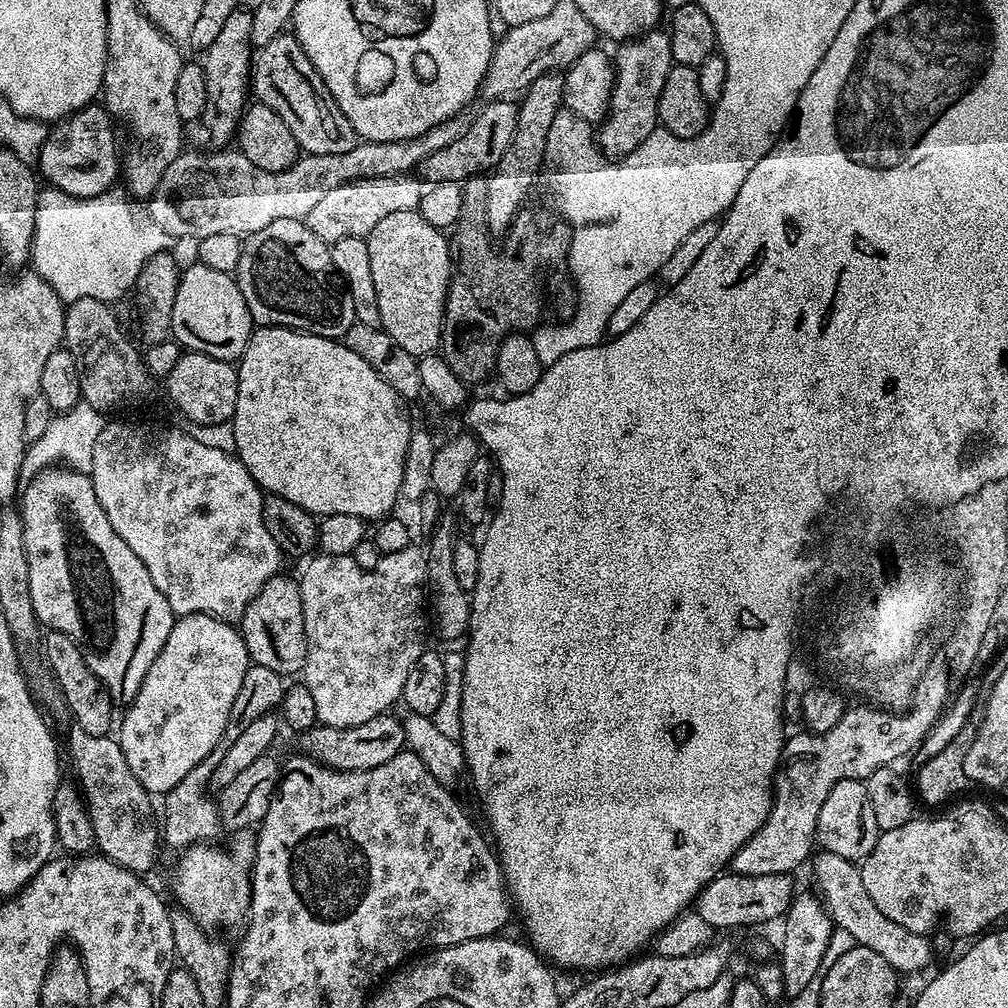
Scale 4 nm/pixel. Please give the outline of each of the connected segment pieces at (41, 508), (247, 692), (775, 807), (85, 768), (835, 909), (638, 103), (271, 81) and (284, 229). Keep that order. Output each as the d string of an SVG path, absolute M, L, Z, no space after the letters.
M49 466L35 478L27 481L22 492L22 500L23 496L24 505L19 505L18 511L20 519L24 522L26 566L30 566L30 602L34 606L34 614L45 629L66 634L79 646L86 666L90 666L94 678L98 678L98 682L102 682L102 686L110 694L113 705L127 706L131 704L132 699L138 694L138 690L142 690L142 678L146 678L146 670L150 670L150 666L154 666L154 658L158 658L162 646L166 646L166 638L174 623L170 602L166 602L162 590L158 590L158 586L154 586L154 578L150 578L150 570L146 570L146 566L142 566L142 558L138 558L138 554L134 554L134 550L130 550L130 546L126 546L126 542L122 542L122 538L118 538L118 530L114 530L114 526L110 526L110 518L106 518L106 510L102 510L102 506L98 502L98 494L94 494L91 475L75 472L73 468Z
M252 664L246 670L246 678L242 678L242 690L238 690L238 698L234 698L234 706L230 706L230 722L226 722L226 730L222 730L222 738L218 738L218 746L174 786L163 797L164 800L164 824L162 820L162 840L172 848L183 850L191 848L194 844L205 844L215 841L215 836L222 832L220 812L216 809L216 800L210 795L209 784L211 775L217 769L218 764L225 757L230 746L237 741L242 730L249 726L250 722L262 718L263 715L271 713L273 709L283 700L286 691L285 677L281 673L269 670L267 666Z
M804 730L801 733L800 737L789 735L785 739L780 766L772 781L772 809L766 822L732 856L730 868L737 876L795 873L795 868L813 855L818 810L822 810L826 794L830 794L840 780L867 781L868 776L879 769L876 762L868 758L838 758L826 744L826 732L813 734Z
M72 726L69 727L68 732L68 752L66 748L66 756L72 759L72 768L76 771L76 777L74 777L75 783L80 789L80 793L84 795L84 805L88 808L90 814L90 822L94 826L94 838L96 839L96 848L98 849L99 855L107 856L112 863L122 866L126 870L137 874L148 874L152 868L152 863L156 860L156 840L158 844L158 824L152 821L152 800L153 797L144 789L142 782L138 782L138 778L134 778L134 773L130 771L130 765L126 762L126 754L122 754L120 749L119 739L113 738L111 735L106 736L95 736L94 734L86 734L86 730Z
M822 850L813 857L811 864L812 876L818 886L816 892L821 903L833 923L839 928L848 930L859 947L874 950L900 974L918 972L934 960L931 939L927 935L906 930L904 926L899 926L878 910L862 883L859 867L853 861Z
M649 30L627 42L614 52L614 79L612 97L608 103L608 115L598 128L598 147L605 157L629 156L658 126L656 111L662 86L666 86L666 74L674 63L670 35L667 31Z
M281 34L272 39L265 48L255 53L251 62L251 91L259 103L270 106L286 126L290 126L290 134L294 134L297 149L307 155L314 154L346 154L346 150L354 150L358 137L354 126L342 114L342 110L334 102L326 82L314 70L314 62L306 58L302 46L295 35Z
M278 218L278 222L270 222L270 226L262 226L262 230L252 233L244 240L242 258L234 275L236 285L242 290L242 298L246 298L246 306L257 325L294 328L298 332L340 340L346 330L357 323L354 298L350 298L344 279L336 272L331 247L322 238L318 238L318 234L314 234L314 230L310 230L304 220Z

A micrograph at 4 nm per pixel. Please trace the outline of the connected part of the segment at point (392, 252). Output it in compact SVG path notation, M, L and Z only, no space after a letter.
M398 210L398 214L382 218L366 238L374 290L378 293L380 327L402 350L417 358L439 349L444 329L448 283L454 271L454 252L448 249L444 236L441 229L426 222L420 211Z

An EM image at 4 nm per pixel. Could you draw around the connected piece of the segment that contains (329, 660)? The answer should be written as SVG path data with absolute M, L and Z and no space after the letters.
M409 546L395 554L383 555L373 571L362 570L352 556L324 553L315 556L307 561L309 564L298 582L308 643L302 682L314 698L320 724L335 728L362 726L362 722L370 722L370 718L385 715L391 709L388 707L403 697L410 669L426 650L424 631L430 628L426 607L426 556L421 549Z

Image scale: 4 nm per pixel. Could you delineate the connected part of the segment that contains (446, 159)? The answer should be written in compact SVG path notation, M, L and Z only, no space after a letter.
M493 99L485 103L480 114L465 127L464 133L450 146L442 146L442 150L434 150L422 161L418 169L419 179L429 185L457 184L463 185L472 176L491 173L493 168L502 162L502 154L510 146L514 138L514 130L518 126L517 105L511 99Z

